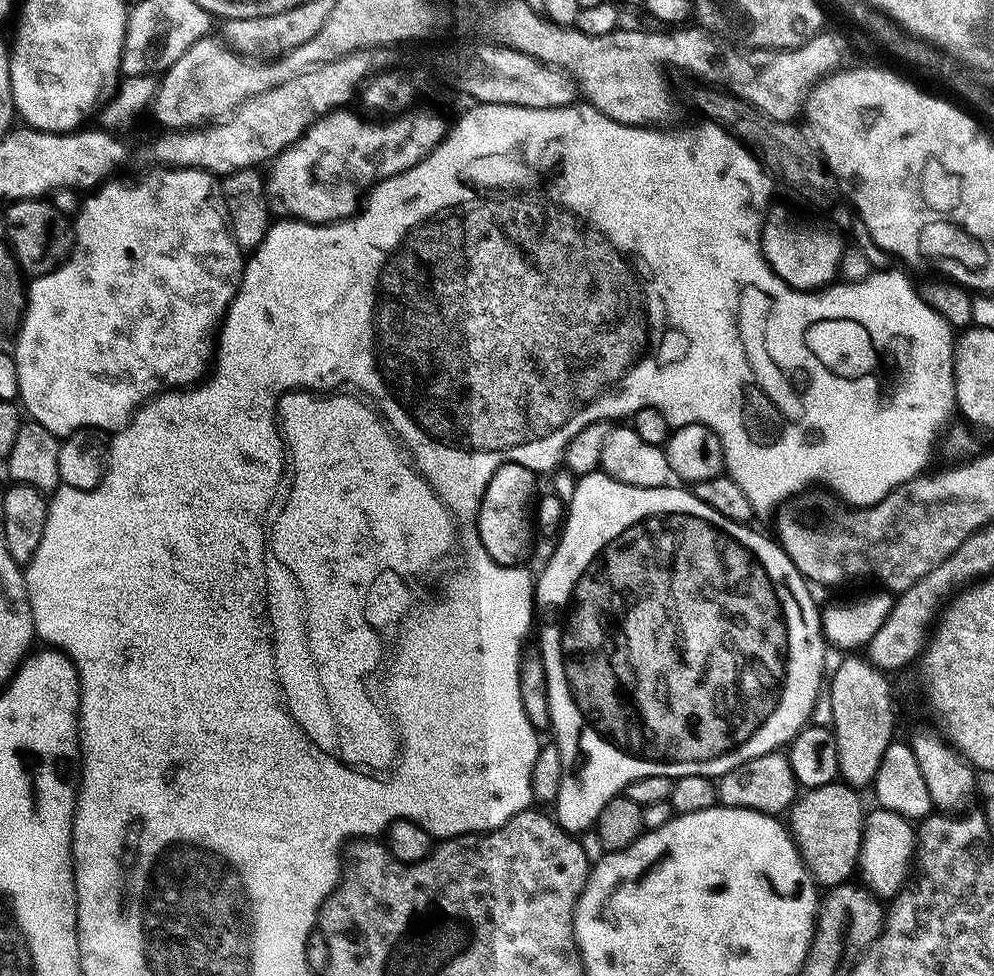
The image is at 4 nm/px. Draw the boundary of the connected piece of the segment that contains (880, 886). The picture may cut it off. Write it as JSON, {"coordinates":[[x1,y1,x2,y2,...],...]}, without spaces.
{"coordinates":[[876,810,873,816,871,813,867,817,858,872,861,877,864,875,863,887,879,896,881,901,895,900,896,895,908,883,916,859,916,833,913,821,899,816,898,813]]}

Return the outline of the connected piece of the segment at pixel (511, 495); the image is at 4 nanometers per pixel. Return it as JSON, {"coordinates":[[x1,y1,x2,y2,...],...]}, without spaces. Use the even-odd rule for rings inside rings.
{"coordinates":[[503,464,498,473,494,474,486,494,480,500,476,519,479,538,482,539,482,544,486,547,490,558,493,558,494,562,498,562,499,565,517,568,528,562,526,560,530,556,533,532,530,511,537,495,537,480,539,480,537,473,528,467]]}

